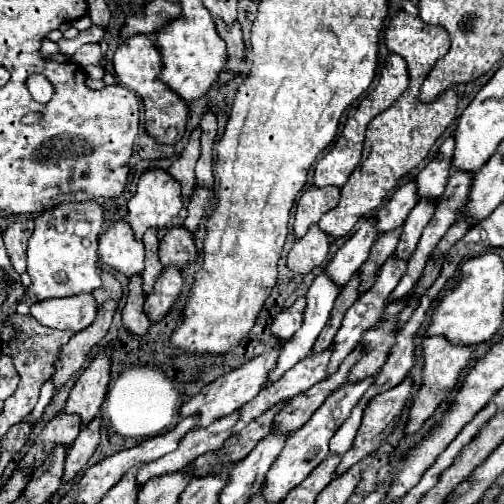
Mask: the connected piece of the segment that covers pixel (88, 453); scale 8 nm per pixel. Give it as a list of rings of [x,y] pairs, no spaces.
[[[100,416],[94,418],[86,428],[80,430],[78,438],[74,440],[74,444],[70,446],[68,454],[66,454],[66,462],[64,462],[64,476],[62,476],[62,484],[68,484],[76,478],[76,474],[80,472],[80,468],[92,458],[96,446],[98,446],[98,434],[100,430]]]

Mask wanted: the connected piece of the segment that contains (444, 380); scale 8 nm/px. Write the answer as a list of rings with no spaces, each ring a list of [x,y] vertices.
[[[430,336],[430,338],[424,340],[422,346],[424,346],[424,382],[422,382],[422,388],[418,390],[418,394],[412,402],[406,434],[418,432],[424,426],[424,422],[432,416],[432,412],[454,392],[462,372],[468,368],[468,362],[476,352],[476,346],[454,344],[444,336]]]

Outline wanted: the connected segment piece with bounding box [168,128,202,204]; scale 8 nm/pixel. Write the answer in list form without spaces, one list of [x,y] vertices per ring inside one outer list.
[[[200,128],[192,130],[190,142],[182,150],[182,154],[172,162],[172,166],[168,168],[168,174],[182,186],[182,202],[184,204],[190,200],[194,184],[196,184],[194,166],[196,166],[196,162],[200,158],[200,134],[202,134]]]

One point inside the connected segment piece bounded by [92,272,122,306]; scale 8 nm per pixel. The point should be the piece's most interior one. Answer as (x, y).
(110, 290)

